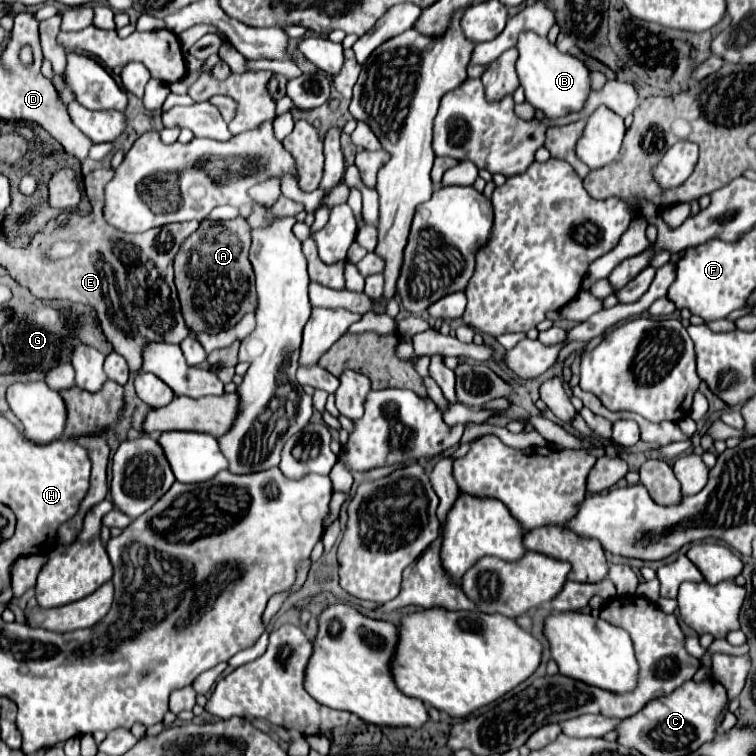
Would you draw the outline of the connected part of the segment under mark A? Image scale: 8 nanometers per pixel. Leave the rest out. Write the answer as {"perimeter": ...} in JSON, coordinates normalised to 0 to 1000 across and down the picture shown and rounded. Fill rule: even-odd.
{"perimeter":[[[312,287],[294,298],[272,298],[267,292],[241,321],[230,340],[230,374],[249,435],[291,440],[310,433],[325,414],[339,409],[336,358],[328,345],[328,329],[331,298],[323,287]]]}

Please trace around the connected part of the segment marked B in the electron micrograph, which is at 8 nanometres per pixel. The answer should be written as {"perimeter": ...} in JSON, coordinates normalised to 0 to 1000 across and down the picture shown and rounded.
{"perimeter":[[[693,41],[685,46],[685,81],[683,81],[683,97],[688,104],[688,112],[696,123],[696,134],[704,142],[712,142],[720,147],[725,157],[738,157],[751,149],[762,149],[772,142],[772,134],[780,123],[780,104],[778,91],[770,81],[751,70],[741,70],[735,60],[730,60],[722,49],[714,49],[704,41]]]}

